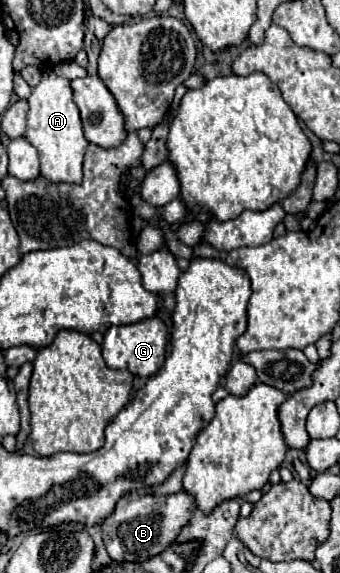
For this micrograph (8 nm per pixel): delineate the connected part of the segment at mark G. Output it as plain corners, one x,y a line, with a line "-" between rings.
151,316
133,324
123,324
123,326
111,326
105,332
105,342
103,342
103,358
109,368
113,370
129,370
131,374
137,376
153,376
159,372
159,368
165,362
165,350
169,342
169,332
167,326
163,324
161,318

